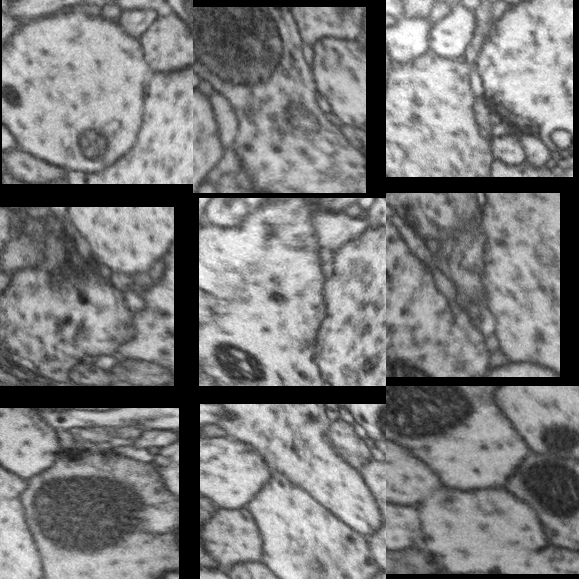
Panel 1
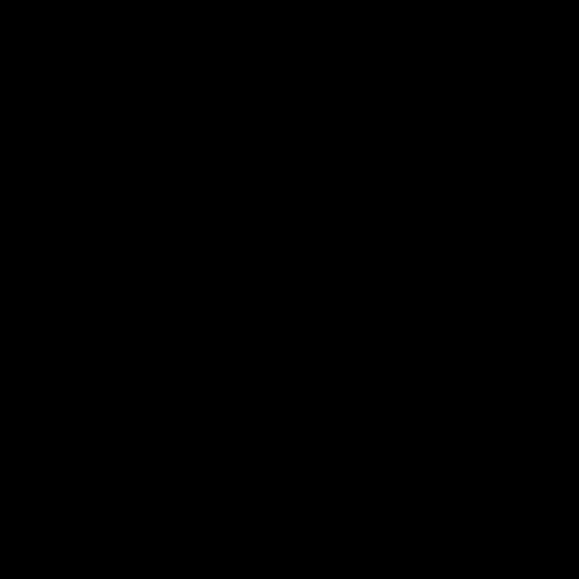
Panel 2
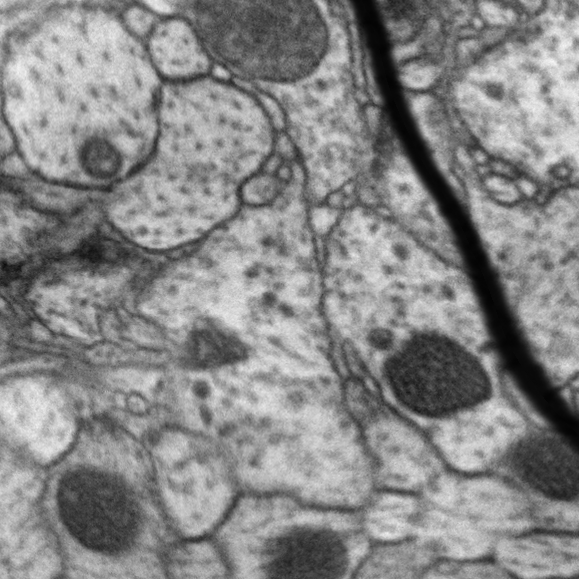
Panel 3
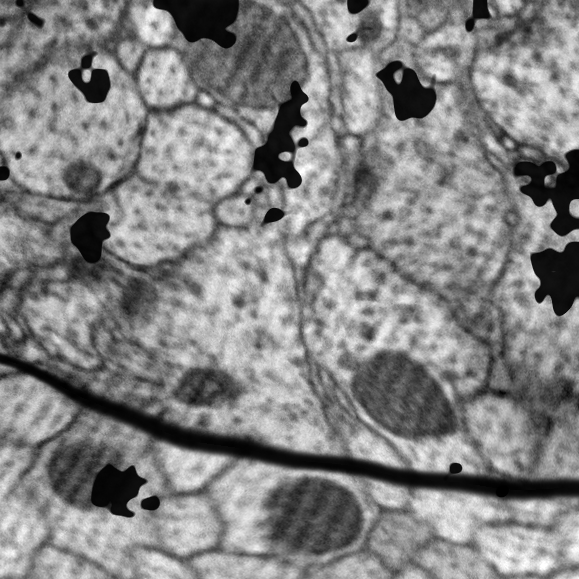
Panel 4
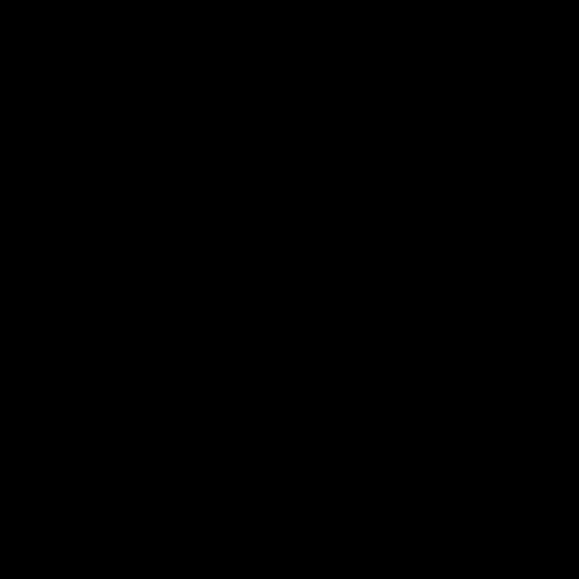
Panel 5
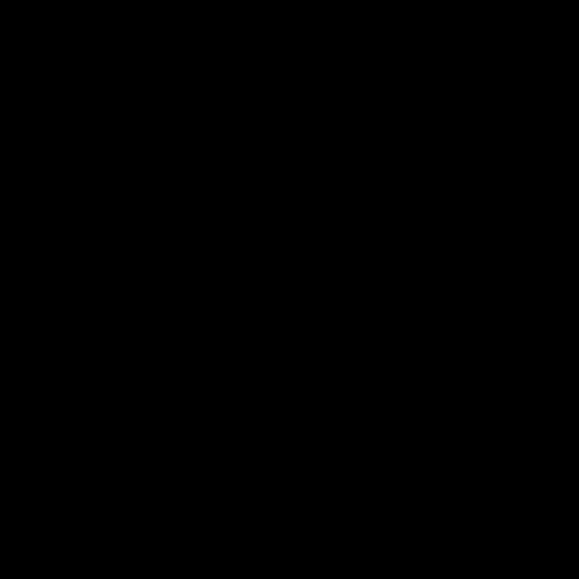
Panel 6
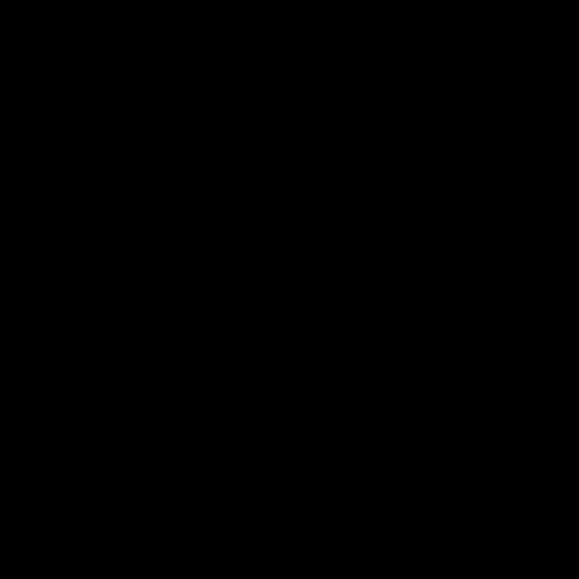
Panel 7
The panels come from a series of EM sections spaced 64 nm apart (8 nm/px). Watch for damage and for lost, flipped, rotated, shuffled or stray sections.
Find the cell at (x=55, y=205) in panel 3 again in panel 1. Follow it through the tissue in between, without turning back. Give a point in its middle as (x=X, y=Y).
(x=24, y=167)

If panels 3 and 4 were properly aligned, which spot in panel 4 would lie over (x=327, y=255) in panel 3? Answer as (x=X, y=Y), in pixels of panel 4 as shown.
(x=306, y=283)

